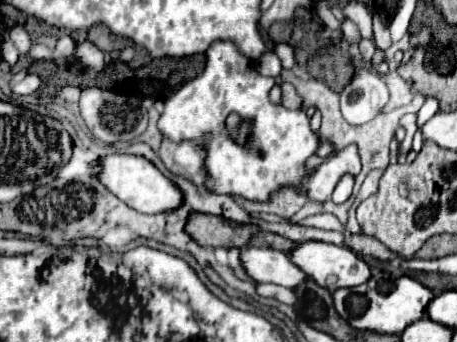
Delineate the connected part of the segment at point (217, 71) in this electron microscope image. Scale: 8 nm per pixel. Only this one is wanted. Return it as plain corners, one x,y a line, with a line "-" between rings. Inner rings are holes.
215,41
207,49
205,71
185,83
165,101
165,111
159,119
159,131
175,141
203,141
211,133
211,143
207,145
205,187
221,195
239,195
249,201
267,201
273,193
283,187
291,187
311,201
323,203
331,199
343,175
353,175
361,171
361,159
357,145
351,143
337,155
325,159
319,167
307,169
307,157
316,151
317,136
310,128
310,118
305,111
289,111
283,105
269,101
269,91
275,85
273,77
259,75
253,61
241,57
233,41
-
229,113
237,113
243,121
251,123
251,131
245,143
233,141
223,133
223,121

